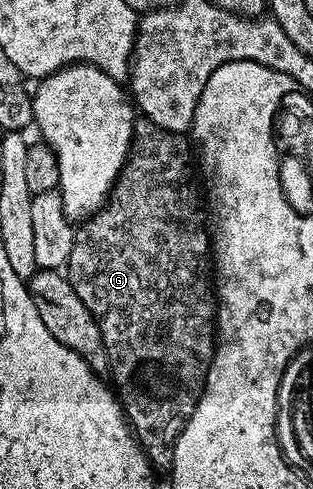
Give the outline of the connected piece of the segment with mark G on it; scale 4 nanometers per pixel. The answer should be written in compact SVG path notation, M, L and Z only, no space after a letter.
M143 118L137 119L132 125L132 147L128 159L124 161L124 168L113 184L107 200L104 201L104 207L79 225L74 250L70 250L70 258L66 265L66 275L70 286L74 286L74 294L78 294L82 302L86 302L86 310L90 310L90 314L102 330L102 338L108 351L110 376L111 379L116 379L114 388L118 393L125 417L140 447L148 453L148 460L156 470L171 469L172 447L176 444L176 439L184 429L190 414L194 414L194 410L200 405L200 395L204 392L204 383L208 380L208 370L215 352L216 304L214 280L210 275L210 228L206 223L205 209L202 207L201 189L198 184L196 189L196 184L192 181L192 164L194 168L193 149L181 133L171 132Z

